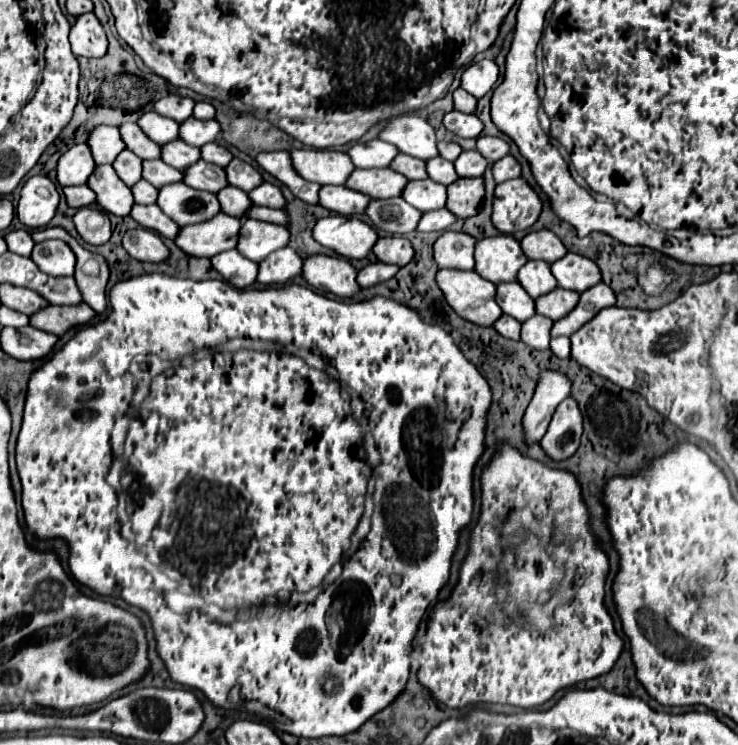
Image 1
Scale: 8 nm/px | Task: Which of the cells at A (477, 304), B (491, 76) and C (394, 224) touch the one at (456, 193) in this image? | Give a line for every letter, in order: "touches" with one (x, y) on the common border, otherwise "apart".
A: apart
B: apart
C: apart

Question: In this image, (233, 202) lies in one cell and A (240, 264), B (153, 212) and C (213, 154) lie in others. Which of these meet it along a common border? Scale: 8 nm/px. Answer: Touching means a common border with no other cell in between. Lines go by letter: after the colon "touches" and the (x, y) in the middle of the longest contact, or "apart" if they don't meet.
A: apart
B: apart
C: apart

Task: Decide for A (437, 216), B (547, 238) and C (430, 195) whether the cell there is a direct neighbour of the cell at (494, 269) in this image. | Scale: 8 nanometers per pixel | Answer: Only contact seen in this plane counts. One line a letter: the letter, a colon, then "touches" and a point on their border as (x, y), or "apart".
A: apart
B: touches (522, 251)
C: apart

